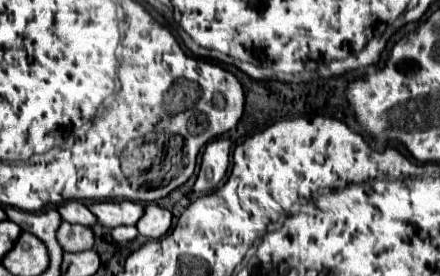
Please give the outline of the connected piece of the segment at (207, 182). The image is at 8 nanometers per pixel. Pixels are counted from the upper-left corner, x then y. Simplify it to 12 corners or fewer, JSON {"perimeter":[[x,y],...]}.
{"perimeter":[[216,138],[206,146],[196,192],[218,188],[230,164],[232,144]]}

